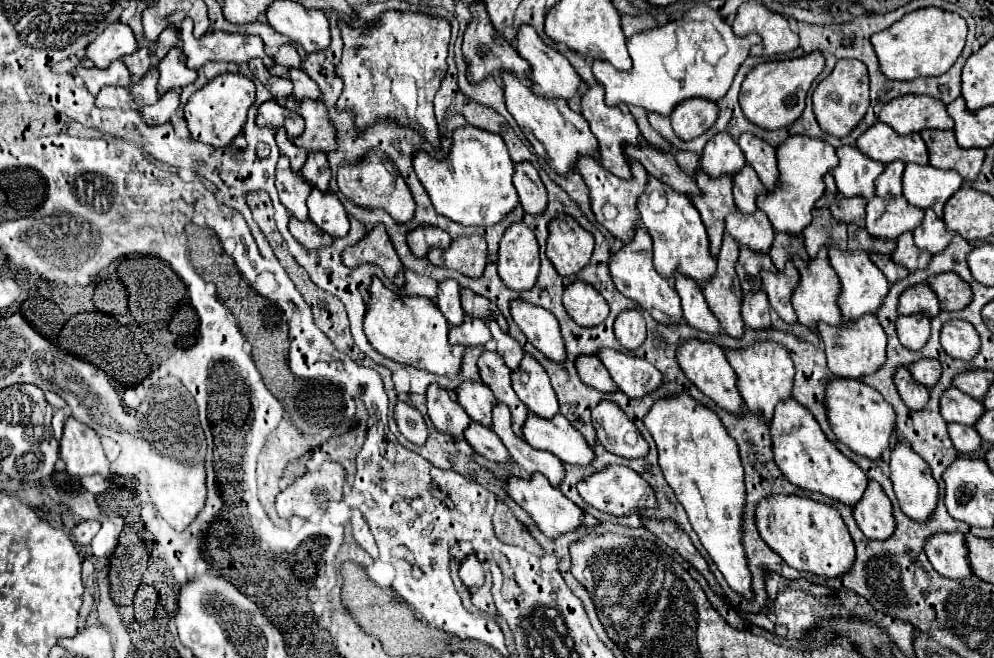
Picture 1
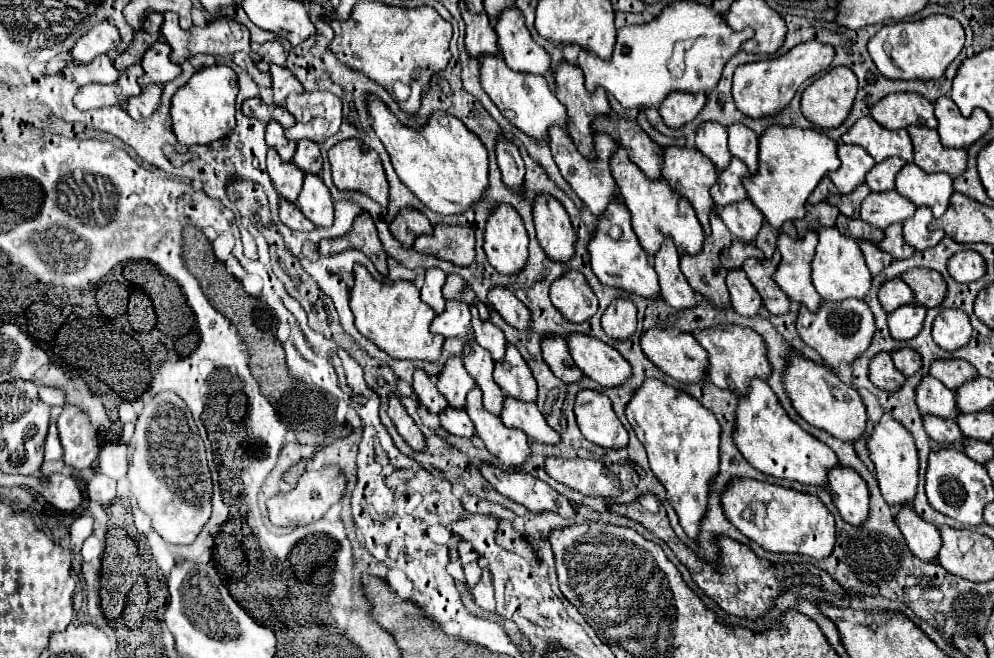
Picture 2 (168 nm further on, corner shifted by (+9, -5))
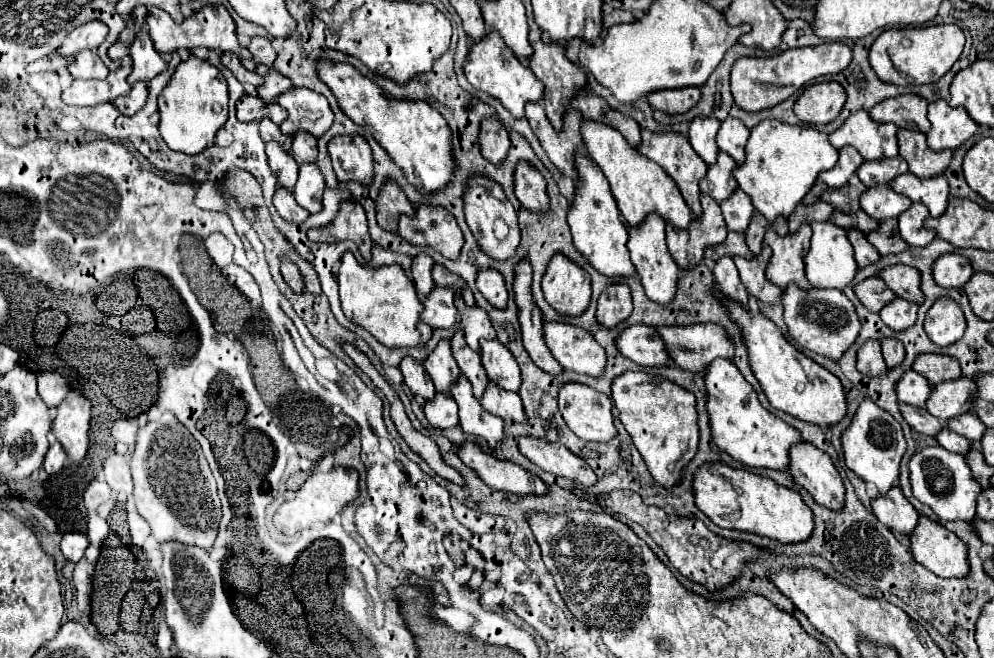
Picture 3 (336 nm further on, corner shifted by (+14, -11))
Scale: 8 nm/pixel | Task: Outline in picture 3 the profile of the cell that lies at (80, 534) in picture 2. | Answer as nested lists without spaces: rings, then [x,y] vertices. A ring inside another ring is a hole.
[[[66,533],[62,537],[62,553],[68,561],[72,563],[78,563],[84,555],[84,549],[88,547],[88,537],[84,533]]]

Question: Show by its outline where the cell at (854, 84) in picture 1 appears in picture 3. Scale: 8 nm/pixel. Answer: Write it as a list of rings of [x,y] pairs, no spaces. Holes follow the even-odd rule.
[[[822,81],[810,85],[798,97],[794,113],[802,123],[826,125],[834,121],[846,103],[846,91],[836,81]]]

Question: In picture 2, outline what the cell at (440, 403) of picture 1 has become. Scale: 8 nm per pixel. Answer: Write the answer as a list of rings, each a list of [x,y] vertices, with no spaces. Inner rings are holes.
[[[415,369],[413,373],[413,391],[417,393],[419,401],[433,413],[441,413],[447,407],[447,399],[437,391],[431,377],[421,369]]]

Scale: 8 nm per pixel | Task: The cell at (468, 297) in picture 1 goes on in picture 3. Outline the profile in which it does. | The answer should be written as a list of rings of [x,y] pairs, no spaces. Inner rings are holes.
[[[434,265],[434,269],[432,269],[432,279],[434,279],[436,287],[450,287],[454,293],[462,291],[464,285],[466,285],[466,283],[462,281],[462,277],[450,273],[450,271],[448,271],[446,267],[442,267],[442,265]]]

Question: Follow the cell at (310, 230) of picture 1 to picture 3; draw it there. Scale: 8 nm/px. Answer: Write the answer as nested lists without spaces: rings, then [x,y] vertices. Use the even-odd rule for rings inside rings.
[[[280,187],[274,195],[274,207],[280,213],[282,219],[286,219],[288,223],[302,223],[308,219],[308,213],[294,201],[292,193],[286,191],[284,187]]]

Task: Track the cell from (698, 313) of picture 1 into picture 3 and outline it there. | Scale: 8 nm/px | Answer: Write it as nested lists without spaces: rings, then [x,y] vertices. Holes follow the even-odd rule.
[[[650,215],[650,217],[646,217],[646,223],[628,229],[630,259],[640,275],[640,281],[642,281],[642,287],[644,287],[648,299],[652,299],[656,303],[670,303],[670,299],[674,299],[674,283],[678,283],[678,277],[680,277],[678,265],[674,263],[674,259],[668,253],[664,229],[666,229],[666,223],[658,215]]]

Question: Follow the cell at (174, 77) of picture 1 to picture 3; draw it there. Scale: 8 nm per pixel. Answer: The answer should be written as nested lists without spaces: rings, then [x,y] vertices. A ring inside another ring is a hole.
[[[146,27],[136,35],[130,47],[130,57],[134,59],[134,71],[128,75],[130,85],[134,85],[136,81],[150,81],[156,75],[164,73],[168,67],[166,61],[156,53]]]

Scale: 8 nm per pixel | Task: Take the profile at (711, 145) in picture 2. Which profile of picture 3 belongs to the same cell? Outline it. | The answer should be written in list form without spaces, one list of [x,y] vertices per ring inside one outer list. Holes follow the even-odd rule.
[[[698,117],[690,123],[690,145],[704,159],[706,165],[714,165],[718,157],[716,133],[720,129],[720,121],[714,117]]]

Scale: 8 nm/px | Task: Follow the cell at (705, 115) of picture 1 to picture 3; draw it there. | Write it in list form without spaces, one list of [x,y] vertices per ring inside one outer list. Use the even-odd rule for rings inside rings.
[[[686,87],[682,91],[656,91],[654,95],[648,95],[648,103],[654,109],[660,109],[664,113],[686,113],[690,107],[694,107],[700,99],[698,87]]]

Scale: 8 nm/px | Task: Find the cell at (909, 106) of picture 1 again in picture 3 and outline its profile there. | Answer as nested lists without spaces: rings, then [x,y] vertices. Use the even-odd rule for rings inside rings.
[[[906,93],[892,99],[884,99],[870,109],[870,117],[878,123],[894,123],[900,129],[916,129],[922,133],[930,131],[926,117],[928,101],[920,95]]]

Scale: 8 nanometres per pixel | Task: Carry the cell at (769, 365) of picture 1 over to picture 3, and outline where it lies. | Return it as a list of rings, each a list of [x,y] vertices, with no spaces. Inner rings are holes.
[[[700,323],[688,327],[658,327],[674,363],[690,373],[706,373],[706,367],[718,359],[734,359],[734,341],[724,327]]]

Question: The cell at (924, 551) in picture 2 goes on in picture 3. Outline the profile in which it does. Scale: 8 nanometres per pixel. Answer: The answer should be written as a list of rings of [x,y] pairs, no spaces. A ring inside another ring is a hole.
[[[892,487],[886,495],[878,495],[872,501],[872,511],[880,523],[884,523],[890,531],[902,533],[910,537],[914,527],[918,525],[918,511],[910,505],[910,501],[902,495],[900,487]]]

